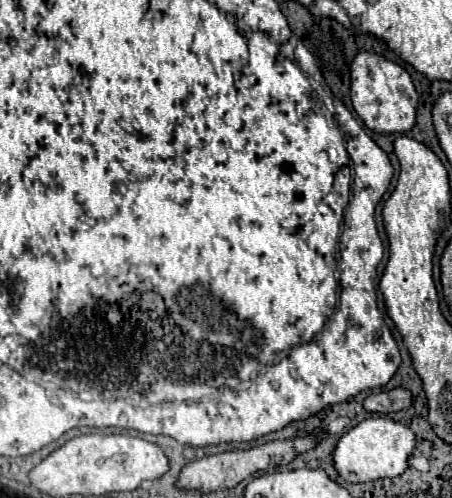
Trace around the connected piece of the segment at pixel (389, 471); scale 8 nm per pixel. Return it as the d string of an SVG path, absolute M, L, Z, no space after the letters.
M379 416L369 418L351 428L339 442L333 454L335 468L339 470L341 478L347 482L371 482L377 478L393 478L403 474L409 468L409 458L417 448L417 436L411 428L403 426L401 422Z

